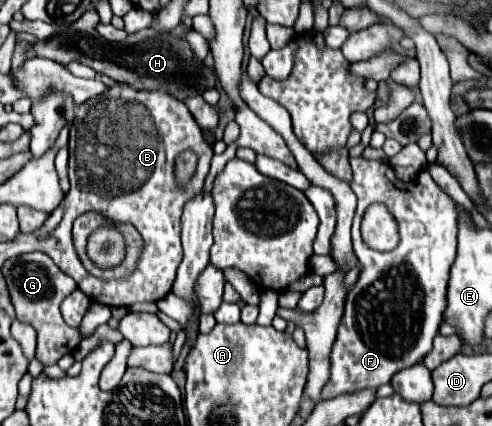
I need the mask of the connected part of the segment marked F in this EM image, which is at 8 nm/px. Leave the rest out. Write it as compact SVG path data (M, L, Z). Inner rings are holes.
M350 157L352 181L350 187L358 197L358 207L352 223L352 243L354 253L362 265L362 273L352 291L348 291L346 307L342 321L338 325L338 335L330 353L330 379L324 385L322 399L332 399L342 393L360 391L366 387L380 387L390 383L392 375L420 363L430 347L432 339L438 335L440 323L444 321L442 311L446 309L446 287L450 277L450 267L456 257L456 233L458 233L458 211L456 203L436 185L430 173L420 173L414 181L400 181L394 175L394 169L384 161ZM372 203L384 203L390 215L396 219L400 227L400 243L392 251L376 251L368 247L362 239L360 225L366 209Z

